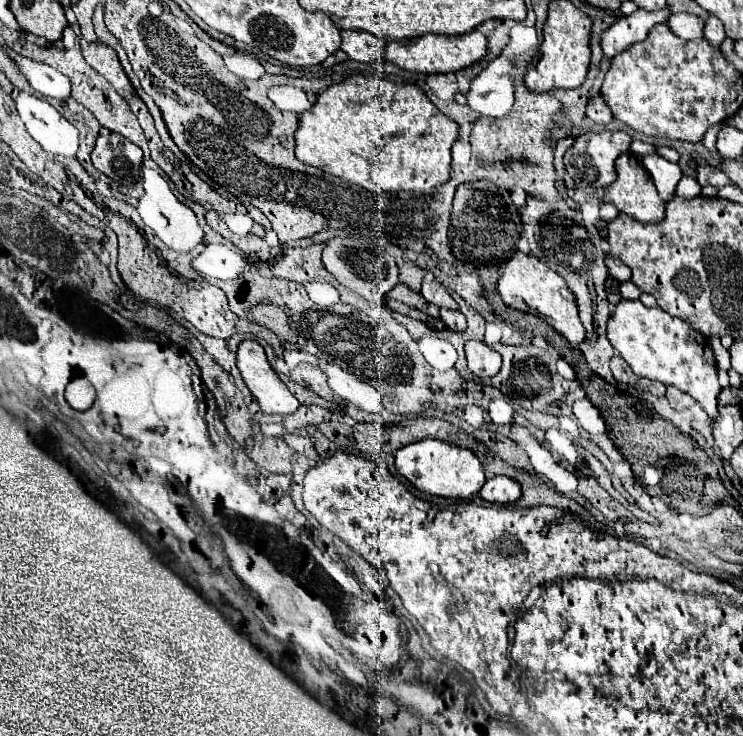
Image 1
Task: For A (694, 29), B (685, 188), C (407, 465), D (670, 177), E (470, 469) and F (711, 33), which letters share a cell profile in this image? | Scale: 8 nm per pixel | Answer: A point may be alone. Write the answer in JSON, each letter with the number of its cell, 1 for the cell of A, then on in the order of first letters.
{"A":1,"B":2,"C":3,"D":4,"E":3,"F":5}

